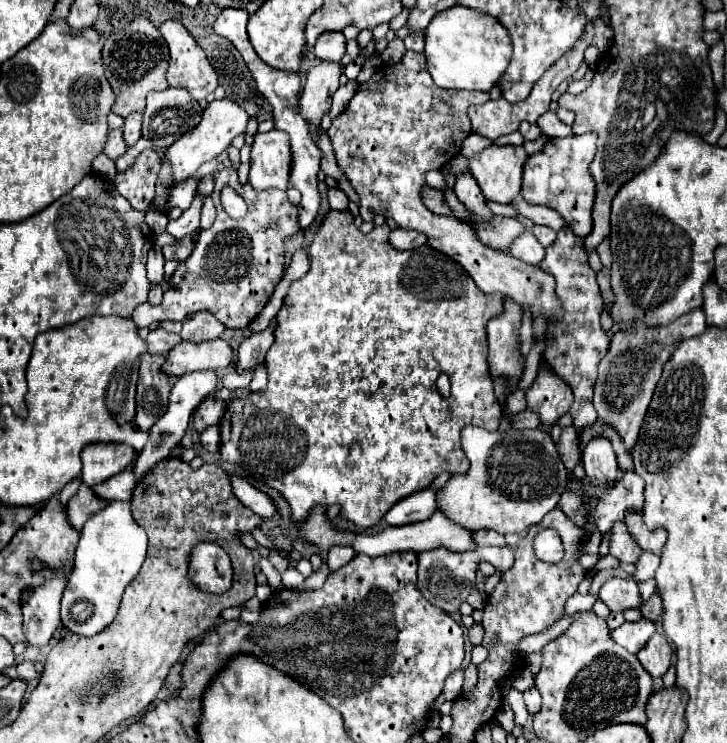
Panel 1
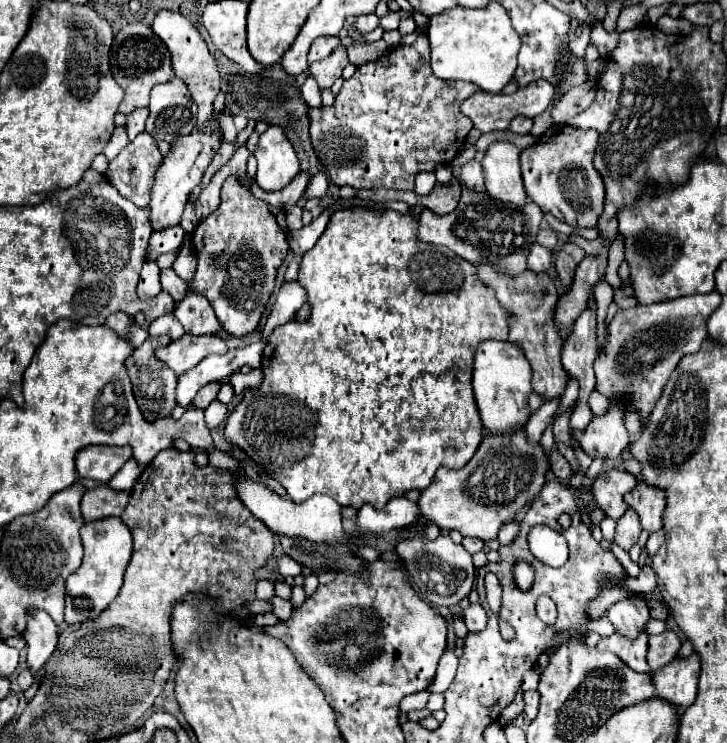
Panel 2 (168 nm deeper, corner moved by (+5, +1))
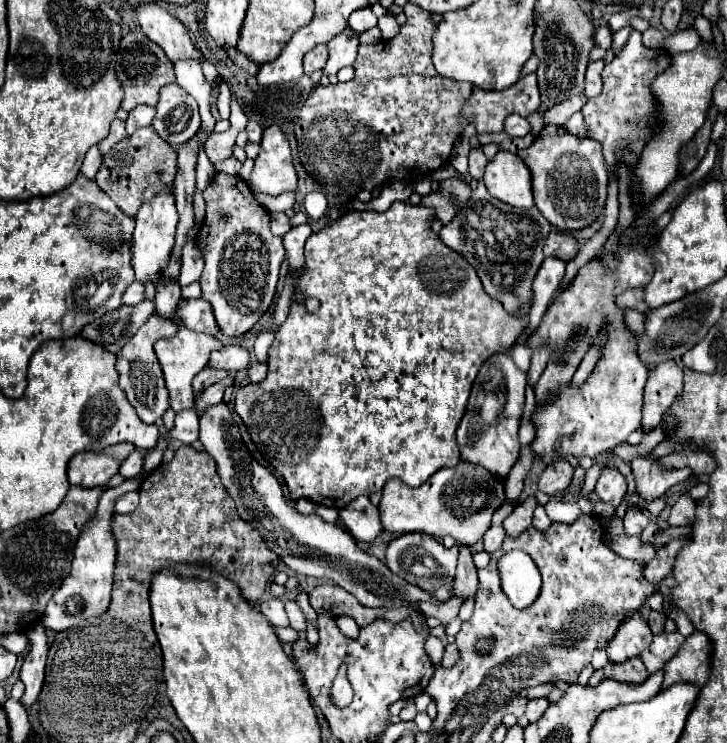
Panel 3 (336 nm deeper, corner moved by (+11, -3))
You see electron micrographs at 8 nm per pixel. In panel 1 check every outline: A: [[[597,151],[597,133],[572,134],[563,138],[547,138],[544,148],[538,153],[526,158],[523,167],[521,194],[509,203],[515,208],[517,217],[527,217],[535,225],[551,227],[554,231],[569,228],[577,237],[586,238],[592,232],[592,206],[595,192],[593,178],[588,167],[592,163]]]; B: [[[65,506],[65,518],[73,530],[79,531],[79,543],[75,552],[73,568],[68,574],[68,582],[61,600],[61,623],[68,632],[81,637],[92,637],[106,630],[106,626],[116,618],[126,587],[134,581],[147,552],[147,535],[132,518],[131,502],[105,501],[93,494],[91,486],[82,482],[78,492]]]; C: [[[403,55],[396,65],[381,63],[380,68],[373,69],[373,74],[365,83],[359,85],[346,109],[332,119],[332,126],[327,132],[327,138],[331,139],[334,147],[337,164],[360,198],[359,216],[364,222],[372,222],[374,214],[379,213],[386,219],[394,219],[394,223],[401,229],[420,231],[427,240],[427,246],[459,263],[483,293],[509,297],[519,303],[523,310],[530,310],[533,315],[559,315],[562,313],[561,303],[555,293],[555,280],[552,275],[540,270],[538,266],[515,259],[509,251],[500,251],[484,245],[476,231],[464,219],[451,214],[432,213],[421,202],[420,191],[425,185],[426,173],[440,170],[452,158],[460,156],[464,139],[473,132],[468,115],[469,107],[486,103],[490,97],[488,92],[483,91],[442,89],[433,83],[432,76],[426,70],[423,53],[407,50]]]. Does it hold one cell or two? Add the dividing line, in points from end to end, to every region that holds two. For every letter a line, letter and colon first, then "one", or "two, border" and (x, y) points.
A: two, border (521, 194), (524, 199), (531, 203), (552, 208), (562, 217), (567, 227)
B: two, border (106, 505), (101, 507), (81, 527), (80, 531)
C: one

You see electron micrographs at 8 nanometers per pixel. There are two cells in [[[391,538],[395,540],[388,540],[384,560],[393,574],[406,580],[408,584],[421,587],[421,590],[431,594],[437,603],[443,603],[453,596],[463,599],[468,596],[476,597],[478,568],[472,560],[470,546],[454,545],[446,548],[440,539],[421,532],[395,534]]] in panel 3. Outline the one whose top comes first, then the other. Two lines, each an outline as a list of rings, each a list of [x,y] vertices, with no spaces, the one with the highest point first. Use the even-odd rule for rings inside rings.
[[[421,532],[395,534],[391,538],[395,540],[388,540],[384,560],[393,574],[406,580],[408,584],[421,587],[421,590],[431,594],[437,603],[443,603],[454,596],[453,582],[458,561],[458,545],[446,548],[440,539]]]
[[[458,545],[458,547],[458,561],[453,582],[454,596],[460,596],[463,599],[468,596],[476,597],[478,568],[472,560],[471,547],[467,545]]]

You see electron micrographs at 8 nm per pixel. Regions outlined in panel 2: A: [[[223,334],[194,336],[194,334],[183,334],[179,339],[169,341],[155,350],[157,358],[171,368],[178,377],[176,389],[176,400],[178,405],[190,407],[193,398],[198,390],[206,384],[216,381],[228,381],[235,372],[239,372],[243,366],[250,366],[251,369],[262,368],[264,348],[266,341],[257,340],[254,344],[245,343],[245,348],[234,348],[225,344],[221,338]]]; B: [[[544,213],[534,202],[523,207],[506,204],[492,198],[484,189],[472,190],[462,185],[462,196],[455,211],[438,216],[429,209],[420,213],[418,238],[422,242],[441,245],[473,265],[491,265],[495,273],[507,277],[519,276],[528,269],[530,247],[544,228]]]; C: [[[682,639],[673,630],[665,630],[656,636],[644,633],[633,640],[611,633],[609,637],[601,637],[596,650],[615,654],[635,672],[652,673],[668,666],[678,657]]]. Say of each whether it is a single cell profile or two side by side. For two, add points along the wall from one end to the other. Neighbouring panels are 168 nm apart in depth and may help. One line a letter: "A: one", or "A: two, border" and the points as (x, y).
A: two, border (231, 348), (223, 353), (211, 352), (178, 377)
B: one
C: two, border (648, 635), (646, 662), (650, 672)

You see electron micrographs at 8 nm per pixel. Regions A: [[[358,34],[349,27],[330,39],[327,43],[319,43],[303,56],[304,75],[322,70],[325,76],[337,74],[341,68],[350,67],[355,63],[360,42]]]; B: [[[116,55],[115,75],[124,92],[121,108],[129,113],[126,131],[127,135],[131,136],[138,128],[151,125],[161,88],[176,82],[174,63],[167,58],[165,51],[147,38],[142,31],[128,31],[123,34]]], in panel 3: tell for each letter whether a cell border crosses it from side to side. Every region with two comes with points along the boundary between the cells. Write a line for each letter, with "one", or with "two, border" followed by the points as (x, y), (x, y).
A: two, border (326, 43), (327, 57), (322, 69)
B: two, border (155, 107), (139, 104), (128, 112)

